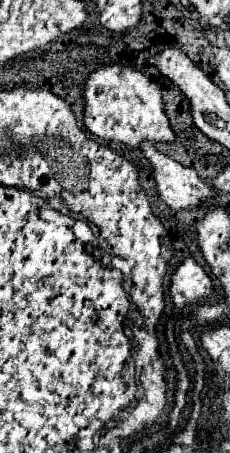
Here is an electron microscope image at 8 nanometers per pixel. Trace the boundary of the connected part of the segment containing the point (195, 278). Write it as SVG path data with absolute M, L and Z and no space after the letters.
M183 258L171 276L169 284L171 302L177 308L183 308L185 304L209 296L211 292L213 292L213 282L203 272L203 268L193 258Z

